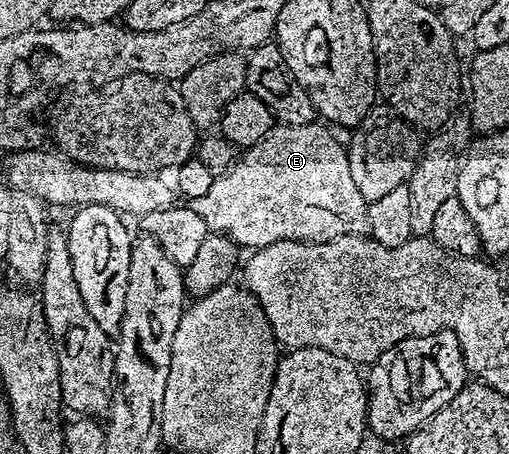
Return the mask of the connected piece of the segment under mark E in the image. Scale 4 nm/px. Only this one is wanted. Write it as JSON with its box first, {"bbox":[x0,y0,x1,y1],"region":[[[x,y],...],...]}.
{"bbox":[193,124,369,248],"region":[[[279,124],[272,129],[271,133],[259,145],[244,149],[242,151],[243,159],[240,162],[238,159],[226,173],[220,173],[205,196],[194,199],[193,208],[205,220],[208,231],[212,235],[223,235],[231,239],[240,248],[246,248],[246,246],[251,246],[250,248],[262,248],[272,246],[274,242],[331,244],[338,239],[346,238],[348,234],[362,235],[367,229],[367,207],[369,204],[363,199],[361,192],[357,192],[357,184],[353,184],[353,172],[349,172],[349,160],[347,159],[344,143],[339,143],[330,132],[332,133],[323,124],[312,124],[308,127]]]}

